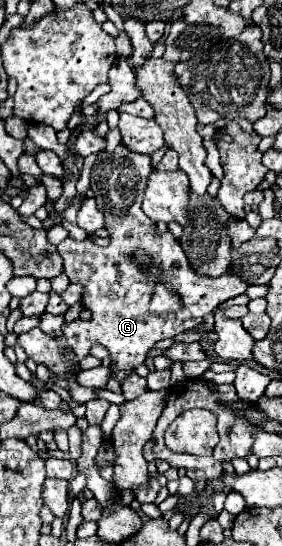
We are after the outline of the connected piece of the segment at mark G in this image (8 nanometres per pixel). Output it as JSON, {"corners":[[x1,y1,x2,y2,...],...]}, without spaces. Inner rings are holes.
{"corners":[[118,144,114,152,100,152,92,166,90,190,98,200,98,208,104,212,104,228,110,232,110,244,100,248,88,238,84,242,66,238,56,246,64,260,66,276,72,284,80,284,84,288,82,304,92,312,92,320,64,324,60,338,48,336,40,328,18,334,18,344,24,348,28,358,36,364,44,364,52,376,81,372,80,361,90,353,94,344,100,344,110,350,110,358,116,362,112,366,112,376,122,382,134,366,144,362,148,350,156,342,174,338,186,330,194,330,218,304,244,294,248,288,248,284,232,274,220,278,196,274,178,240,170,232,156,232,156,224,150,222,150,218,140,210,150,172,150,156,130,152,124,144],[158,276,166,276,166,284,182,296,182,312,167,313,165,316,150,312,150,296,154,294,154,280,158,280],[64,350,74,352,72,366,76,368,66,368]]}

